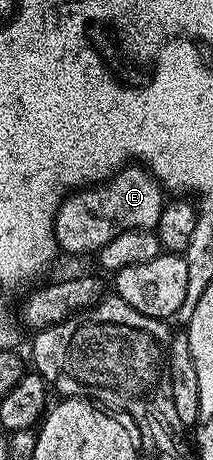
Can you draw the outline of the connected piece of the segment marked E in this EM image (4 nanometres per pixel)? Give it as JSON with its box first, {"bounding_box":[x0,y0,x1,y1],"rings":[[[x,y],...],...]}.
{"bounding_box":[56,165,166,257],"rings":[[[125,165],[113,174],[112,178],[91,187],[77,189],[65,199],[56,214],[56,246],[61,252],[69,251],[69,256],[80,257],[87,251],[98,253],[106,241],[114,241],[118,233],[127,231],[155,231],[158,217],[162,217],[162,209],[166,202],[165,188],[153,177],[143,165]]]}

